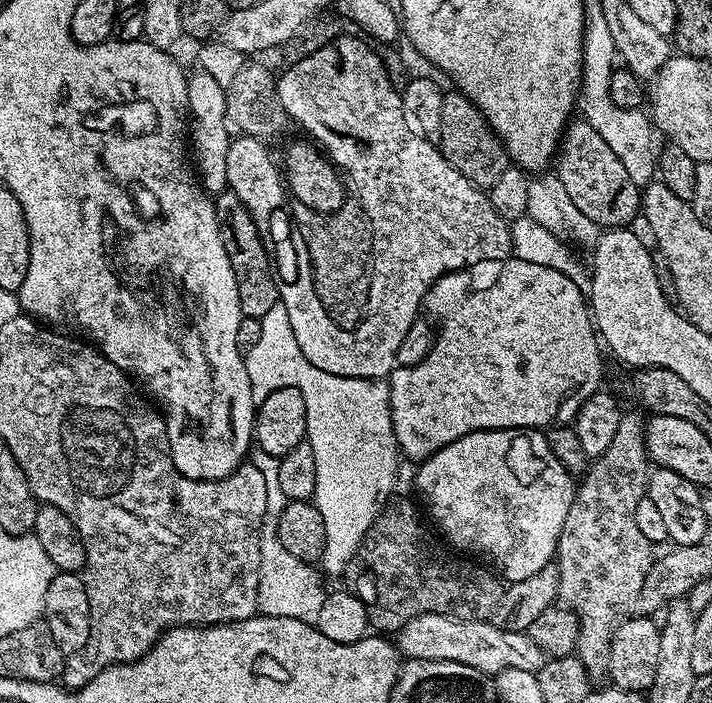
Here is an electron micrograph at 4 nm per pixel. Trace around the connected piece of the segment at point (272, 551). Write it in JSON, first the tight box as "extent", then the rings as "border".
{"extent":[258,519,326,625],"border":[[[265,519],[260,528],[260,577],[258,578],[258,609],[265,616],[298,618],[315,625],[326,595],[325,577],[313,565],[302,562],[282,546],[276,536],[276,520]]]}

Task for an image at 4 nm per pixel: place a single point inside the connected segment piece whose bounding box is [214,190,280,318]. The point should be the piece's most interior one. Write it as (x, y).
(253, 265)

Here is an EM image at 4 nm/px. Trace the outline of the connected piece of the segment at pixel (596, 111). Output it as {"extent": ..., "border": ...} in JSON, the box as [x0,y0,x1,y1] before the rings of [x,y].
{"extent":[578,74,657,186],"border":[[[607,74],[585,75],[580,82],[578,108],[579,111],[584,111],[581,112],[583,120],[594,126],[598,134],[602,134],[606,146],[610,146],[610,150],[614,150],[618,157],[618,162],[626,166],[626,174],[630,174],[631,180],[641,186],[653,183],[657,175],[657,153],[654,150],[652,152],[654,125],[649,113],[638,108],[614,106],[614,98],[610,98],[610,78]]]}

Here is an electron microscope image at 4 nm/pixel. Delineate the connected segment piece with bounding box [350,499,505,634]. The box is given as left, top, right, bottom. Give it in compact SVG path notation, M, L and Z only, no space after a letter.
M395 500L372 523L350 565L350 588L369 609L369 625L377 633L395 634L407 620L422 614L488 620L502 602L505 585L501 577L491 567L475 564L480 563L475 559L453 554L439 539L432 540L422 512L420 517L419 510L410 501Z

